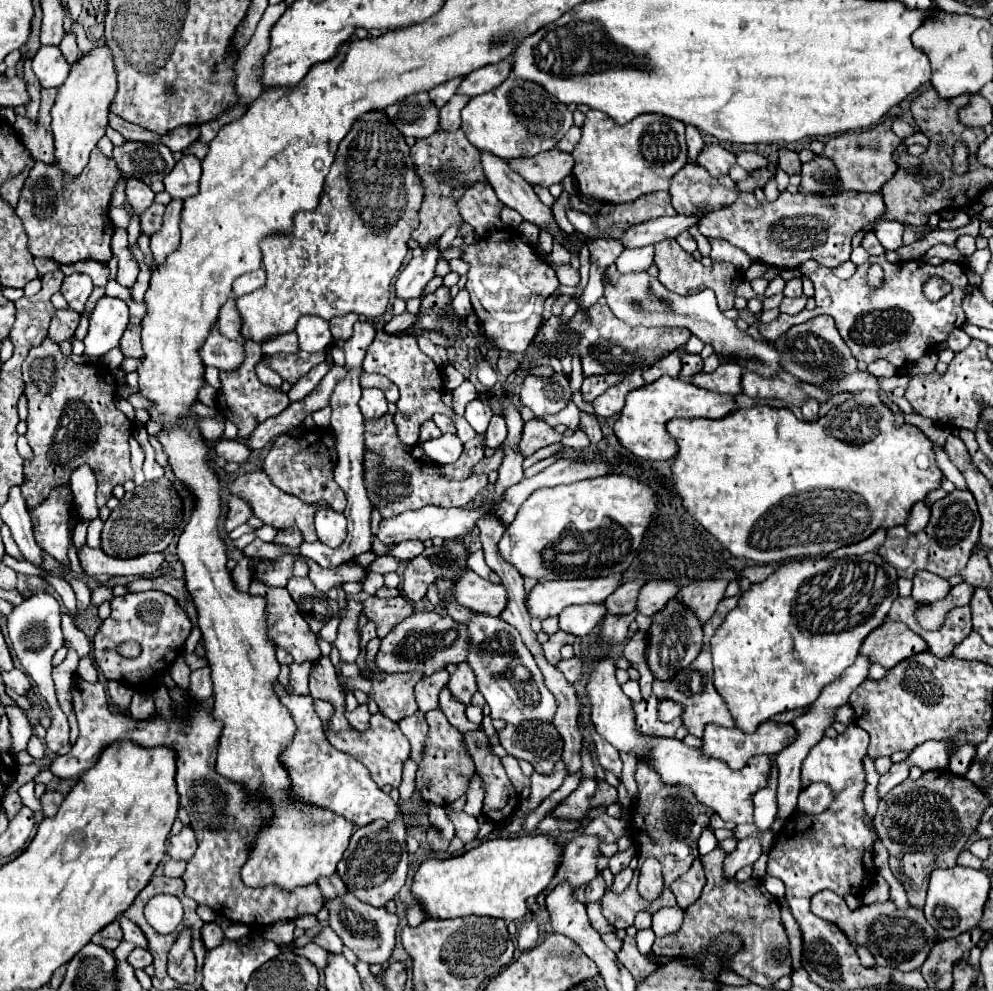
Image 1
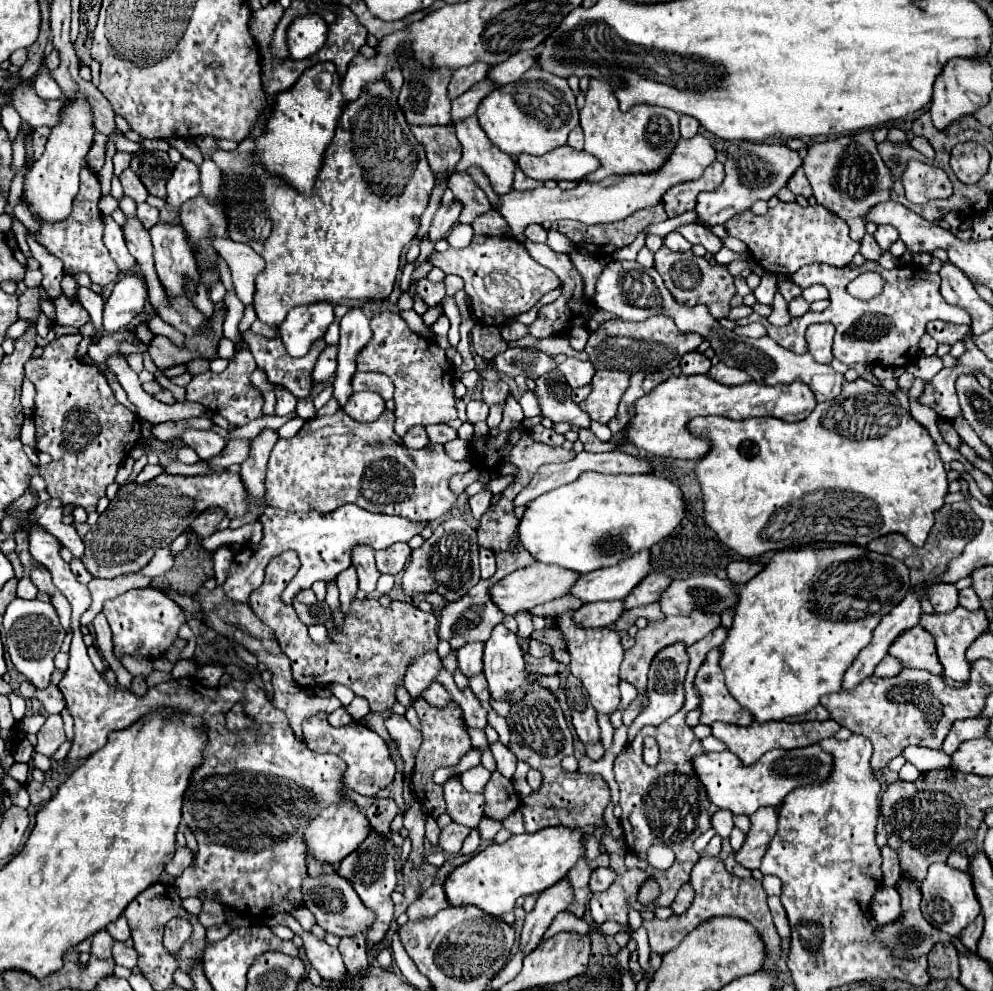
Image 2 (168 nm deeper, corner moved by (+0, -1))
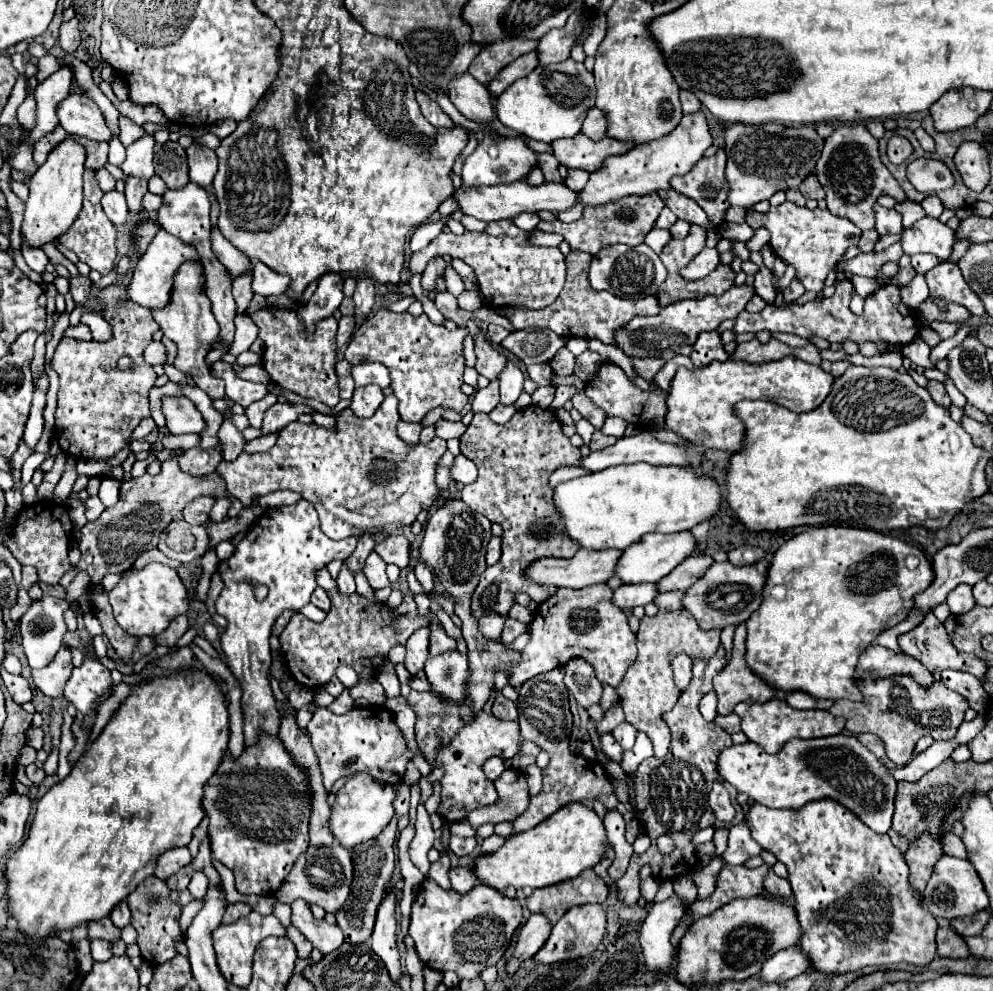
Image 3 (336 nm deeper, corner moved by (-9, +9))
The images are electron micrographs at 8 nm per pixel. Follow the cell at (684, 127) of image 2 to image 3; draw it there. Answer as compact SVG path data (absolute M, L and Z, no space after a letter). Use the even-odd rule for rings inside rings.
M681 90L681 104L683 104L685 114L695 114L701 110L701 102L697 100L697 96L693 96L693 92Z

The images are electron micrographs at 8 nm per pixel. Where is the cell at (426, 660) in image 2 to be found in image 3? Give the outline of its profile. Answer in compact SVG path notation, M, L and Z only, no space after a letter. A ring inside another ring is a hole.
M419 628L417 632L413 632L413 636L405 644L405 648L407 648L405 668L411 674L417 674L419 670L423 670L423 666L429 658L429 636L431 636L429 628Z

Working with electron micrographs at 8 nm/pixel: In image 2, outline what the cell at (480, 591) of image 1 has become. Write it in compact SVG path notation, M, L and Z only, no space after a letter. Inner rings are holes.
M534 562L532 566L526 566L522 570L516 570L516 572L508 574L506 578L502 578L498 584L494 584L490 588L490 594L492 594L492 600L496 602L496 606L504 614L516 614L520 610L532 610L538 604L544 604L544 602L550 602L554 598L566 596L568 590L572 588L572 582L576 582L576 578L580 578L580 574L576 574L574 570L564 570L560 566Z

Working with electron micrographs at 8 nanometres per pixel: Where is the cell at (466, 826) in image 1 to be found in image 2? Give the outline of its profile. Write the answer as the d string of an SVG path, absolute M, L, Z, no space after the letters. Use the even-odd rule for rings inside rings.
M448 824L442 832L440 832L440 838L438 838L438 846L444 850L444 852L450 852L450 854L458 854L460 848L462 848L462 842L464 838L470 834L472 828L468 826L460 826L460 824Z

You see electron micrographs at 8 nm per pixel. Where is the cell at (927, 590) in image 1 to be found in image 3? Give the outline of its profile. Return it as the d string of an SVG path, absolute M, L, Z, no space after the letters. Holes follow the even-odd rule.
M967 584L957 586L953 592L949 592L949 596L947 596L945 602L949 604L949 608L951 608L951 612L953 612L955 616L969 612L969 610L975 606L973 594L971 594L971 586L967 586Z

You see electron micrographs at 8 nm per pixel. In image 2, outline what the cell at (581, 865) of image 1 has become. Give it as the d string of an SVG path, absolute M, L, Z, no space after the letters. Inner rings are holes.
M566 878L540 894L536 908L530 914L526 914L524 928L520 934L520 946L524 956L530 954L540 944L544 932L548 930L556 914L562 910L568 910L570 902L572 902L572 888Z

